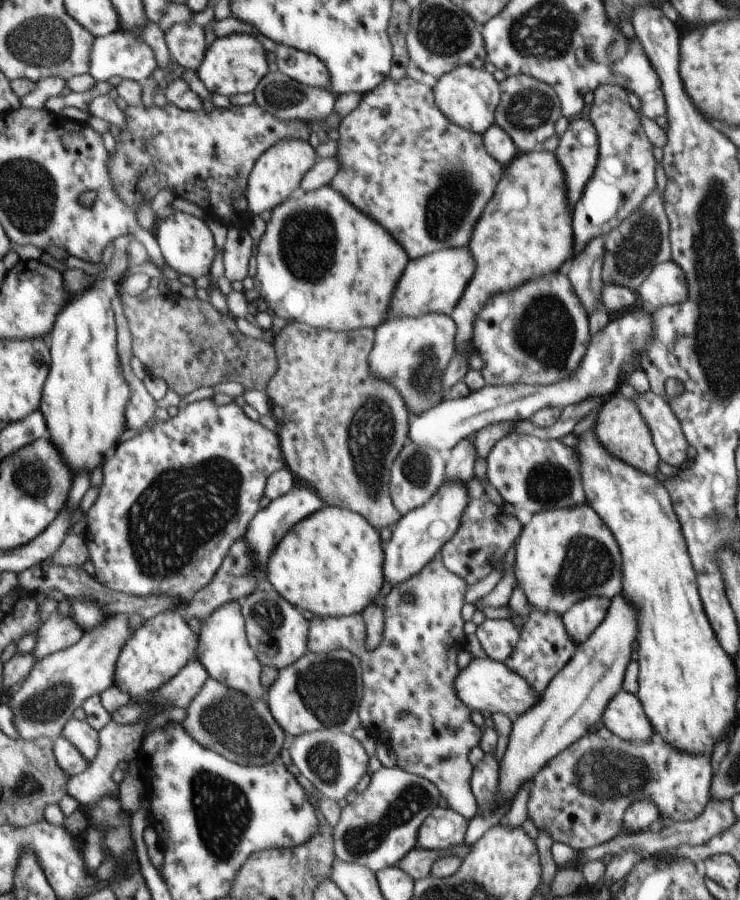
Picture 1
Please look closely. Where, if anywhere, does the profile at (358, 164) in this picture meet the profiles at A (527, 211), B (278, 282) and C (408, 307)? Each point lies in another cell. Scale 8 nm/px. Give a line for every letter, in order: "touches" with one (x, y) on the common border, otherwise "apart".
A: touches (484, 207)
B: touches (371, 219)
C: touches (439, 250)

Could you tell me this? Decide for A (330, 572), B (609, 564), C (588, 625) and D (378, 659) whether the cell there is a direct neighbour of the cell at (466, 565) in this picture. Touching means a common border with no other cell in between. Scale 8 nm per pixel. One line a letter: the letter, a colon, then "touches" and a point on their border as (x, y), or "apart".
A: apart
B: touches (520, 531)
C: apart
D: touches (455, 574)

